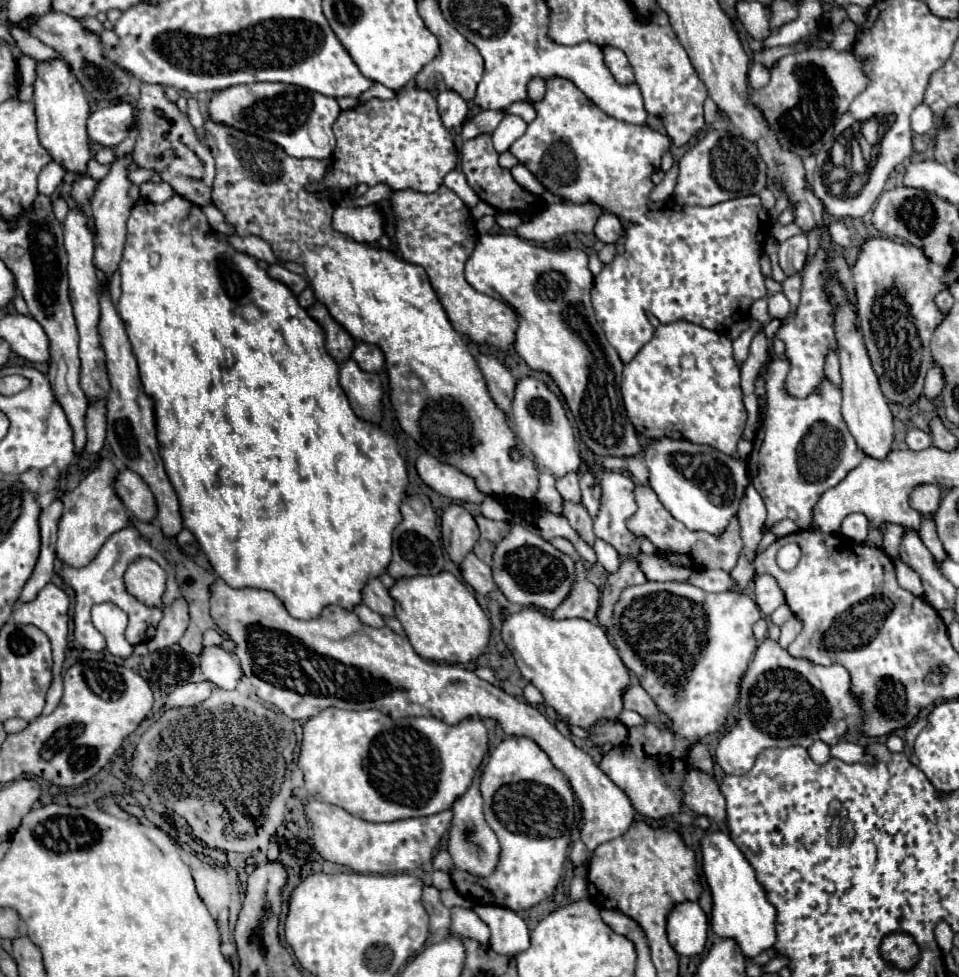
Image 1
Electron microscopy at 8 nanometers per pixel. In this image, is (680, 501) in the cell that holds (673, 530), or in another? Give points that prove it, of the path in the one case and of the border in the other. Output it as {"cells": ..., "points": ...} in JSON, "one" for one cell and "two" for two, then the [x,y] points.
{"cells":"two","points":[[649,485],[664,505],[664,508],[690,530],[720,535],[728,527],[729,521],[736,516]]}

